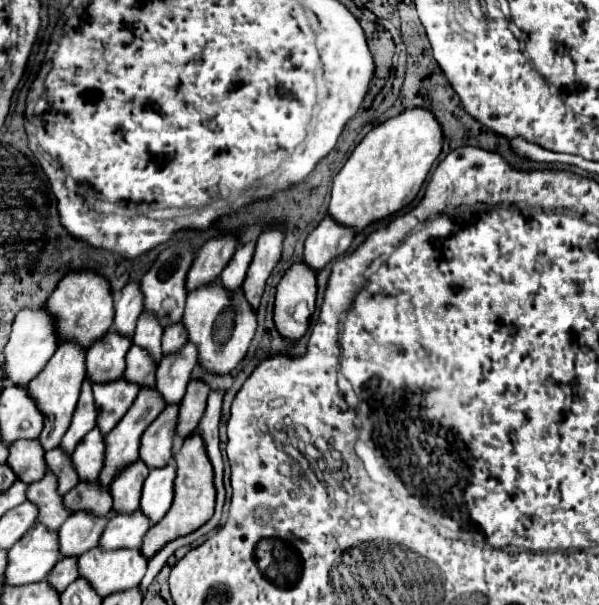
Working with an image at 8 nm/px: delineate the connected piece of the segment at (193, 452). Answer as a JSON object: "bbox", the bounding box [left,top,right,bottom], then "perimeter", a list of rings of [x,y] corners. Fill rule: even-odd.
{"bbox":[142,431,216,557],"perimeter":[[[196,431],[192,433],[182,447],[178,449],[178,453],[174,455],[176,465],[178,465],[178,475],[174,481],[174,503],[170,507],[170,511],[166,513],[166,517],[162,517],[160,523],[156,523],[144,537],[144,545],[142,551],[146,553],[146,557],[152,557],[152,553],[156,553],[156,549],[160,549],[160,545],[166,545],[168,541],[188,535],[194,529],[198,529],[200,525],[204,525],[204,521],[208,521],[208,517],[212,517],[214,513],[214,505],[216,505],[216,489],[214,489],[214,467],[210,463],[210,457],[206,453],[206,445],[202,435]]]}

